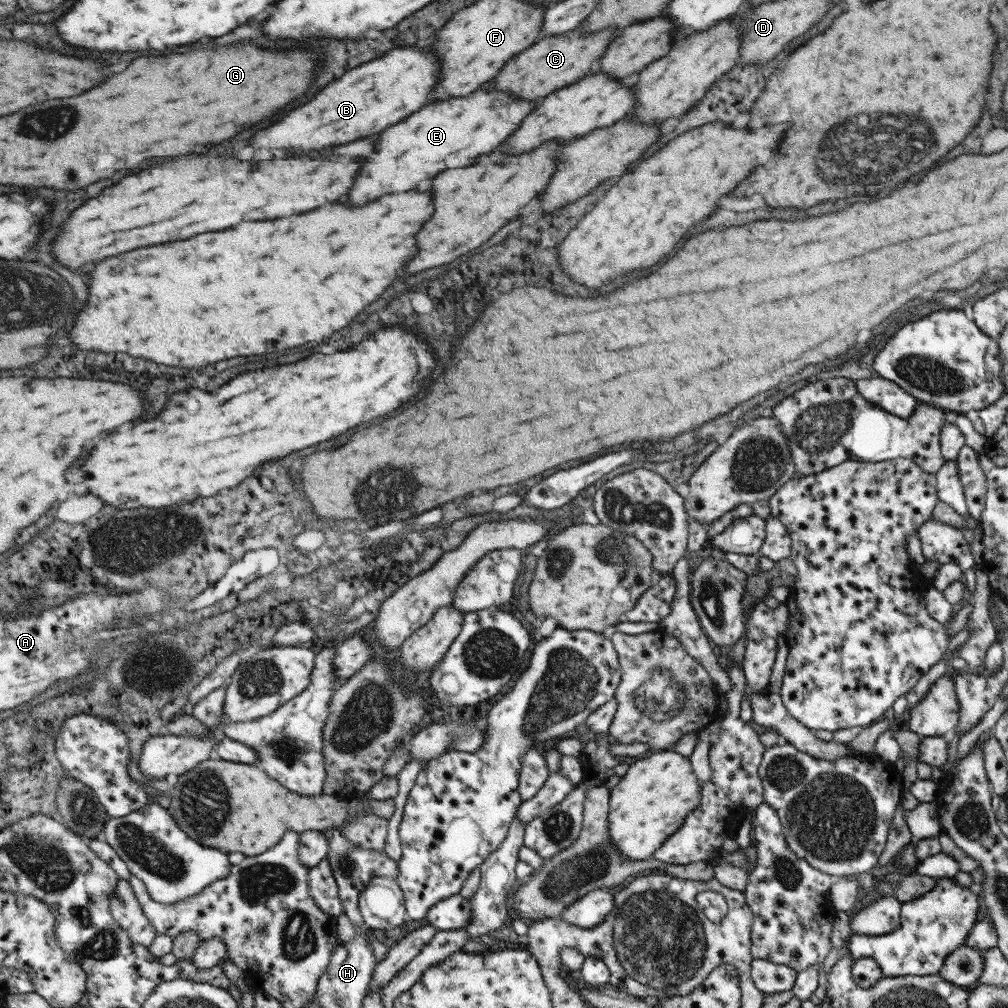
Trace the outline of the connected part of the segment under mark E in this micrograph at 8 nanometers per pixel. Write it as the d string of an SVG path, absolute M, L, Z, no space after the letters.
M485 86L479 87L479 90L463 96L463 98L451 98L451 100L439 100L435 104L427 104L421 110L417 110L415 114L407 116L403 122L397 122L393 126L389 126L387 130L383 130L377 138L377 146L375 152L367 156L367 162L361 166L351 192L347 192L347 204L353 206L361 206L363 202L369 202L371 198L377 198L381 194L393 194L393 192L407 192L411 188L415 188L421 180L427 178L435 178L435 174L439 174L441 170L447 168L463 168L463 166L471 166L475 156L481 156L483 152L489 152L493 148L497 148L517 126L527 114L533 111L539 100L518 99L503 92L489 92Z

